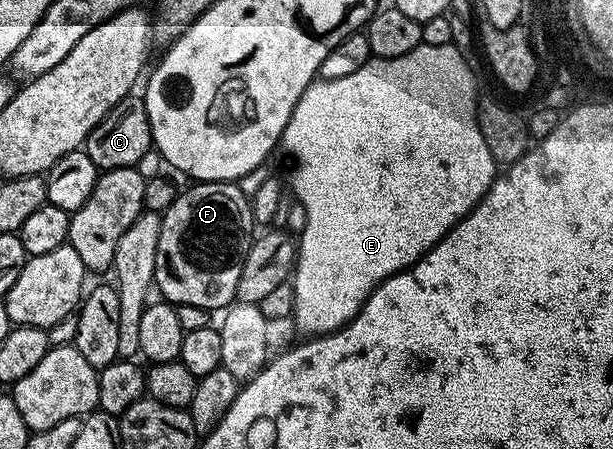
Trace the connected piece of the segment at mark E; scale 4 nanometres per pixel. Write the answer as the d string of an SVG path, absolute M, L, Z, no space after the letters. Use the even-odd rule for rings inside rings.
M422 42L415 49L411 49L411 53L403 53L403 57L370 57L348 77L318 78L305 90L303 97L299 97L291 113L291 121L287 121L283 129L279 147L282 152L285 150L285 155L289 158L289 183L297 194L294 195L296 202L301 203L307 213L307 225L299 233L291 284L293 283L293 315L303 330L310 331L310 336L328 335L331 329L340 329L350 323L374 287L378 287L387 277L407 271L414 263L418 263L460 219L465 218L476 207L497 178L499 165L491 157L491 149L487 149L487 141L483 141L481 126L477 123L479 98L472 85L476 81L474 68L470 60L465 58L452 43L427 45Z

